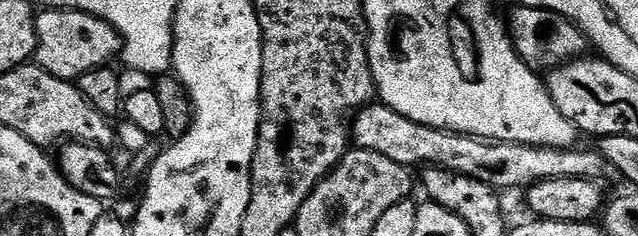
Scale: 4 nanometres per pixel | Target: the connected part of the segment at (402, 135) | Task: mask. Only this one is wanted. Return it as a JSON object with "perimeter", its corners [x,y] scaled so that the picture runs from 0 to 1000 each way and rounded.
{"perimeter":[[[585,428],[556,475],[549,521],[549,589],[563,636],[591,640],[599,648],[599,665],[611,665],[611,682],[624,682],[624,699],[632,708],[705,716],[779,801],[826,801],[835,775],[857,758],[923,758],[928,771],[950,775],[970,754],[962,699],[956,699],[931,631],[909,640],[901,627],[832,623],[823,606],[781,606],[774,589],[749,589],[745,572],[719,572],[715,555],[688,555],[685,538],[643,513],[630,496],[630,479],[594,428]]]}

